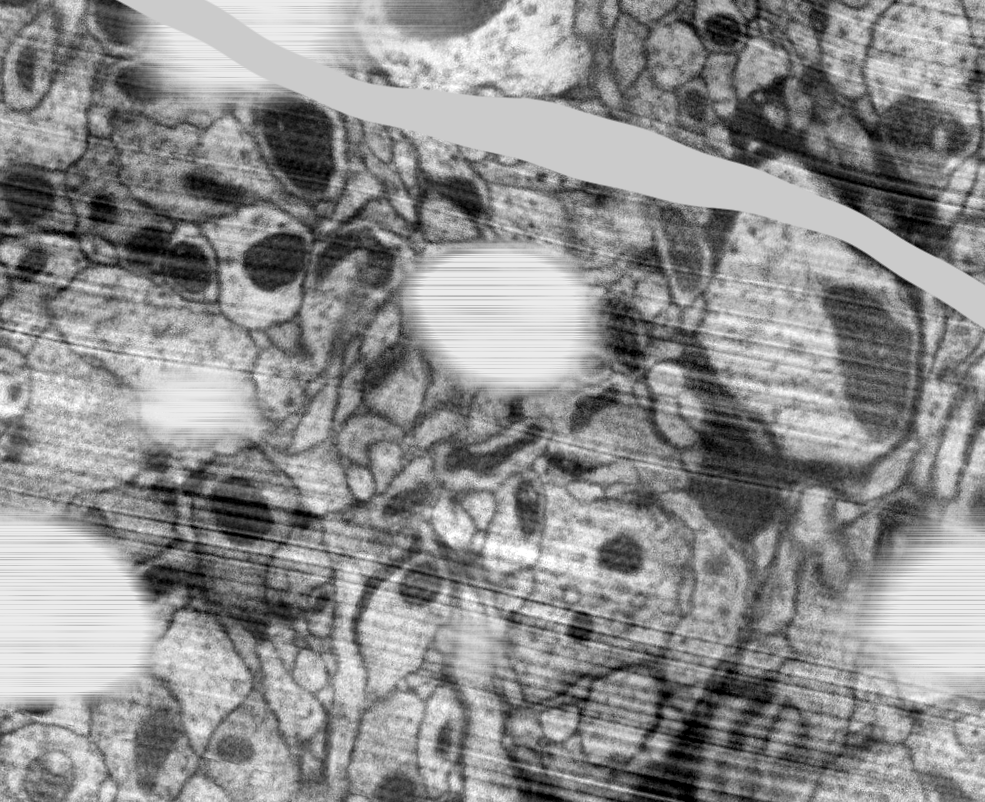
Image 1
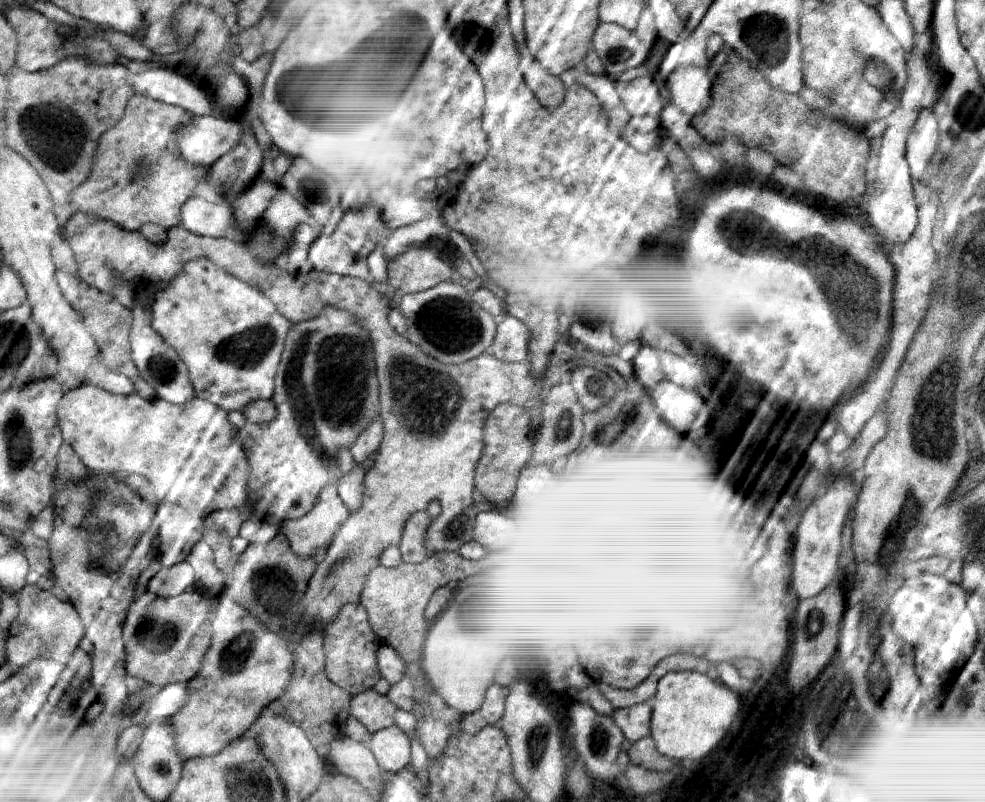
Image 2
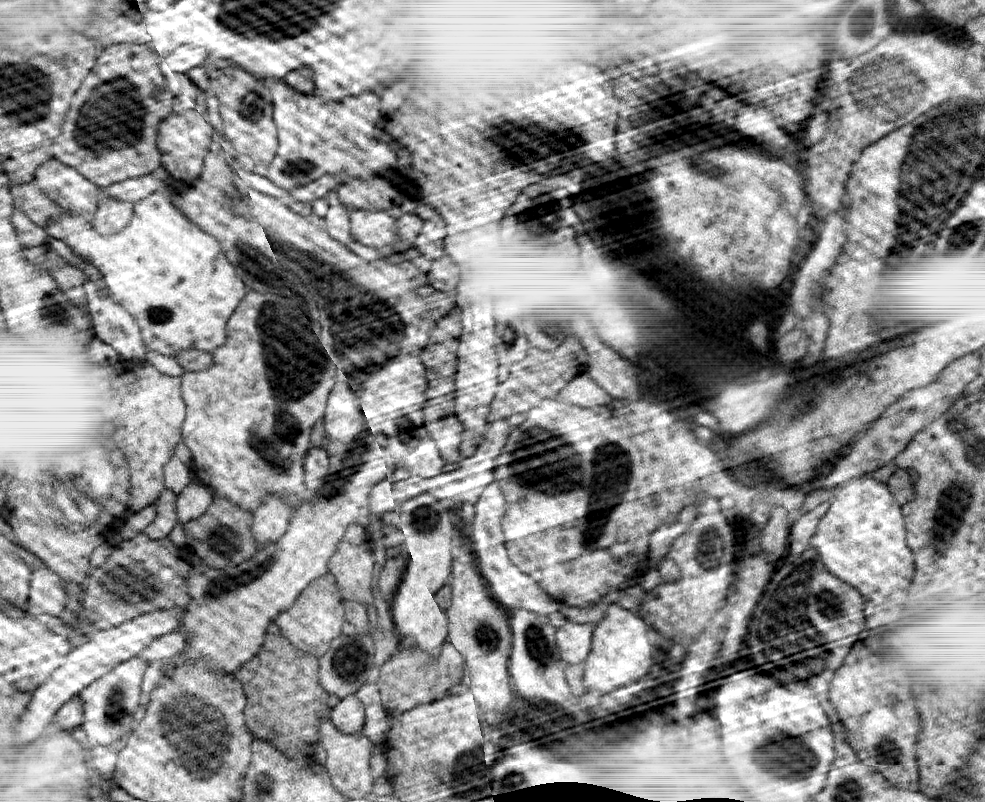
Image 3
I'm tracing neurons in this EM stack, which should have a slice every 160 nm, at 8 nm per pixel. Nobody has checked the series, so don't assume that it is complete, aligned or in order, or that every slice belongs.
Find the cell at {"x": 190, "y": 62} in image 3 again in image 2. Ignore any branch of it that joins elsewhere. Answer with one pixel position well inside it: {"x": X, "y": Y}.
{"x": 210, "y": 138}

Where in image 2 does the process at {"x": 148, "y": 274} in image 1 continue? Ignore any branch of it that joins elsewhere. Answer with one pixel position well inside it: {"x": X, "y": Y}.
{"x": 110, "y": 322}

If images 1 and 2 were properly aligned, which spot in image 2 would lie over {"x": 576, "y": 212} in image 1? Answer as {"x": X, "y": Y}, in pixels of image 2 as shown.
{"x": 534, "y": 219}

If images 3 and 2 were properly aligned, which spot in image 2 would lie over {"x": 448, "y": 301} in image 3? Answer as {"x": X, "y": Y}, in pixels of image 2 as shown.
{"x": 509, "y": 379}

